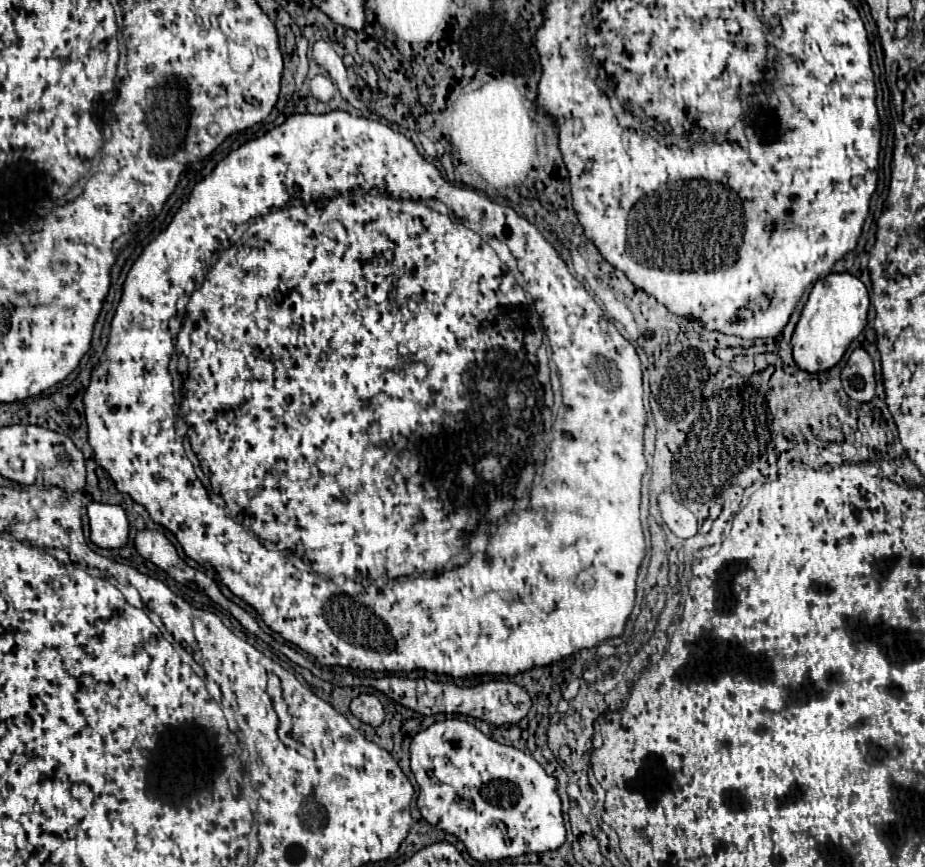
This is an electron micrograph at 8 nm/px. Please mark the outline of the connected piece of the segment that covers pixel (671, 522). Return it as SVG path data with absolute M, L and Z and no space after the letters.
M661 493L659 507L661 507L663 521L677 537L689 539L697 533L697 517L683 503L679 503L673 497L673 493Z

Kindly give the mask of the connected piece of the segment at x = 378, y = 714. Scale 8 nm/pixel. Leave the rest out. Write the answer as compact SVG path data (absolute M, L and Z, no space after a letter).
M359 695L351 701L351 713L371 727L379 727L383 723L385 711L381 701L375 695Z

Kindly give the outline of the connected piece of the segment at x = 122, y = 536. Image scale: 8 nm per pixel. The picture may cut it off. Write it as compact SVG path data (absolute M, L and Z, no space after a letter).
M89 503L89 529L91 541L101 549L119 549L127 543L129 521L125 511L119 505Z

